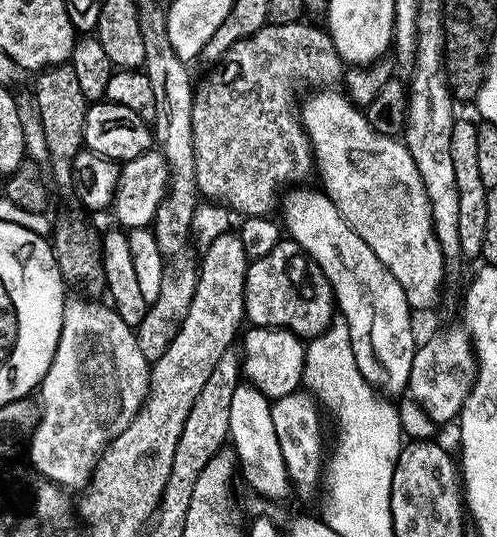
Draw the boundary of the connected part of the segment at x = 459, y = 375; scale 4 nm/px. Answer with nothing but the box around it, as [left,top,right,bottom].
[409,325,478,424]

